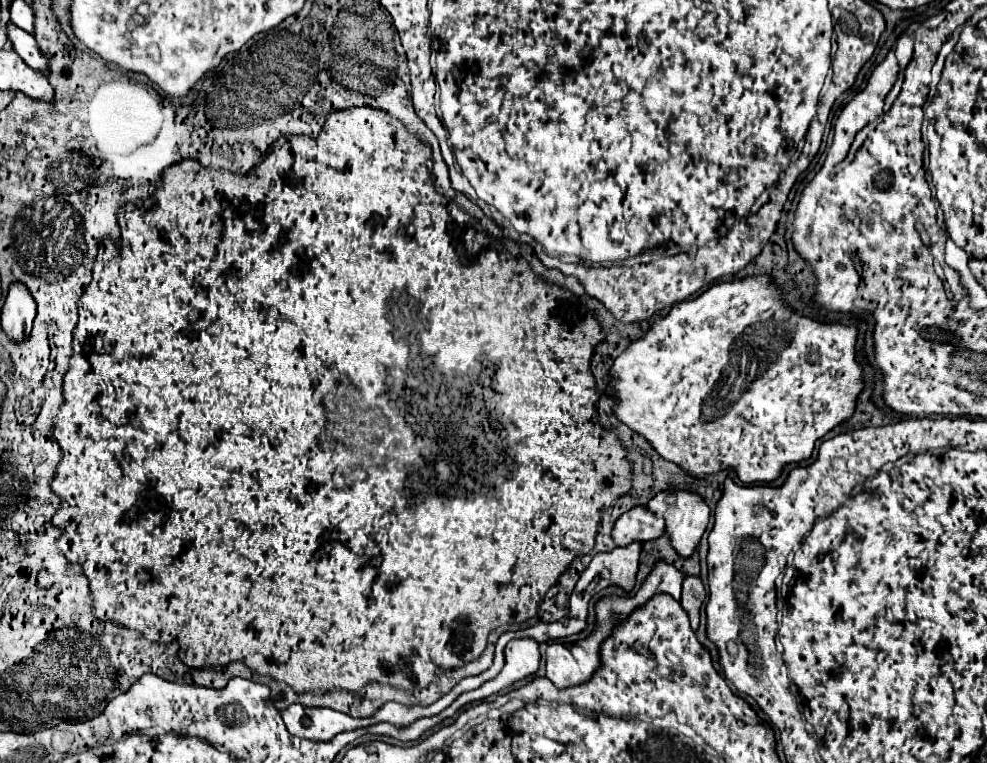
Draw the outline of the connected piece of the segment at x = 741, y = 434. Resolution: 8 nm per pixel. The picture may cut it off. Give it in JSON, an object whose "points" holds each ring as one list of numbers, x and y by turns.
{"points":[[745,277,739,281,715,283,699,297,677,303,667,317,655,321,655,325,649,329,647,335,643,335,643,339,633,341,627,347,627,351,615,359,611,367,611,383,605,391,619,399,619,405,613,411,621,421,629,425,633,431,641,433,663,459,679,463,689,475,705,477,709,473,729,469,747,485,767,483,781,473,785,463,797,463,809,459,815,443,835,425,851,417,855,409,855,399,863,389,861,367,855,361,855,339,857,339,857,327,853,325,841,325,839,322,835,325,821,325,816,320,793,313,783,303,783,295,769,285,767,277]]}

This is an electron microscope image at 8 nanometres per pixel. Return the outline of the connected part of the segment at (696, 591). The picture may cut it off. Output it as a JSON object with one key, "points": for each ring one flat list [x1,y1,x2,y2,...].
{"points":[[687,575,683,581,681,605,683,605,683,609,687,609,693,629,699,627,699,609,703,605,703,599,705,599,705,589,703,589,701,577,699,575]]}

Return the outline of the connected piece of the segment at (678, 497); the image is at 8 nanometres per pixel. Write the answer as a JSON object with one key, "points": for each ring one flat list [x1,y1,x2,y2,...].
{"points":[[693,491,659,493,655,499,649,501,647,507,655,507,657,511,661,511,673,547,681,557,689,557,699,545,699,539,709,523,711,509,705,499]]}

